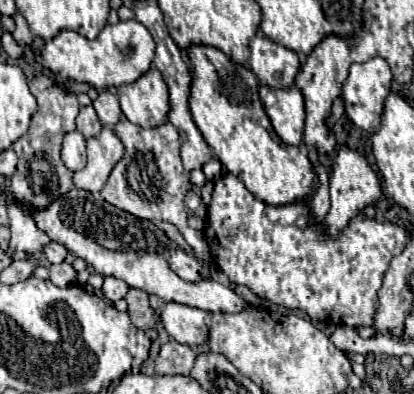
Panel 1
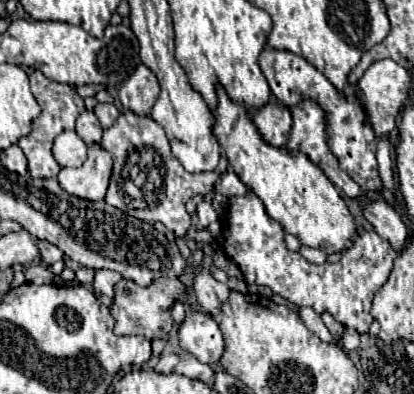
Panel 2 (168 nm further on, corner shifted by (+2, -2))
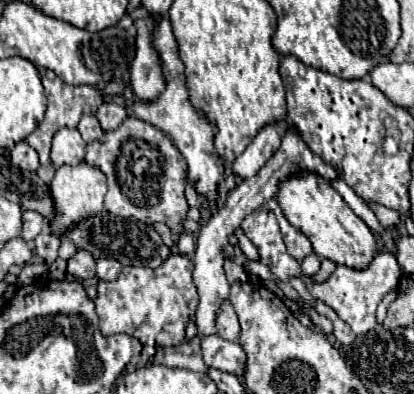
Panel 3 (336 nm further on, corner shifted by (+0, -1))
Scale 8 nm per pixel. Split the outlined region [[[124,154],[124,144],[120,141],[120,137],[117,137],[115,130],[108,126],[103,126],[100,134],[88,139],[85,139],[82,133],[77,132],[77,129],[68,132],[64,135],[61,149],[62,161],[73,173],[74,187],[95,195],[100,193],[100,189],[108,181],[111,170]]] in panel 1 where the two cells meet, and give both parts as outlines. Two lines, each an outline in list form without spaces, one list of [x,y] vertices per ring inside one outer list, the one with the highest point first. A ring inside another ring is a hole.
[[[103,126],[100,134],[86,139],[87,148],[87,163],[83,170],[78,170],[73,173],[73,183],[75,188],[86,190],[92,194],[97,195],[100,189],[108,181],[111,170],[113,170],[116,163],[119,162],[125,154],[125,146],[117,137],[113,128]]]
[[[77,129],[64,135],[61,156],[64,165],[72,173],[85,168],[87,163],[86,139],[82,133],[77,132]]]

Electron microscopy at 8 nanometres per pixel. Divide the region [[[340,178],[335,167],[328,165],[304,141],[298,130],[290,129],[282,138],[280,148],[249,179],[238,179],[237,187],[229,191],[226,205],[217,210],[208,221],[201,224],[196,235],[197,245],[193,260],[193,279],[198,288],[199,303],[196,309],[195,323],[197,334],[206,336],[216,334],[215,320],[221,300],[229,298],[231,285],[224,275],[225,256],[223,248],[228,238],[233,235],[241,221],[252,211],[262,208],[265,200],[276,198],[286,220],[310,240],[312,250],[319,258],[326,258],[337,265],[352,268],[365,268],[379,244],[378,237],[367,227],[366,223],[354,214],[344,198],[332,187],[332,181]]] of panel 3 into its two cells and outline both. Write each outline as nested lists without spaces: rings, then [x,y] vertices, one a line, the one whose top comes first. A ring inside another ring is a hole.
[[[290,129],[282,138],[280,148],[276,150],[274,155],[256,172],[256,175],[249,179],[238,179],[237,187],[229,191],[226,205],[222,209],[217,210],[208,221],[201,224],[198,234],[196,235],[197,245],[195,253],[191,256],[193,260],[193,279],[196,288],[198,288],[199,303],[196,309],[195,323],[197,325],[197,334],[206,336],[216,334],[215,320],[221,300],[229,298],[231,285],[228,283],[226,275],[224,275],[225,256],[223,248],[228,244],[228,238],[233,235],[241,221],[250,215],[252,211],[262,208],[265,200],[276,198],[278,185],[280,181],[292,175],[295,171],[308,170],[318,173],[324,179],[331,182],[338,180],[340,174],[335,167],[328,165],[315,152],[311,151],[311,147],[304,141],[303,135],[298,130]]]
[[[295,171],[280,181],[276,201],[288,223],[310,240],[313,252],[321,259],[329,259],[337,265],[365,268],[379,249],[379,244],[376,245],[378,237],[348,207],[344,198],[332,187],[332,182],[314,171]]]

